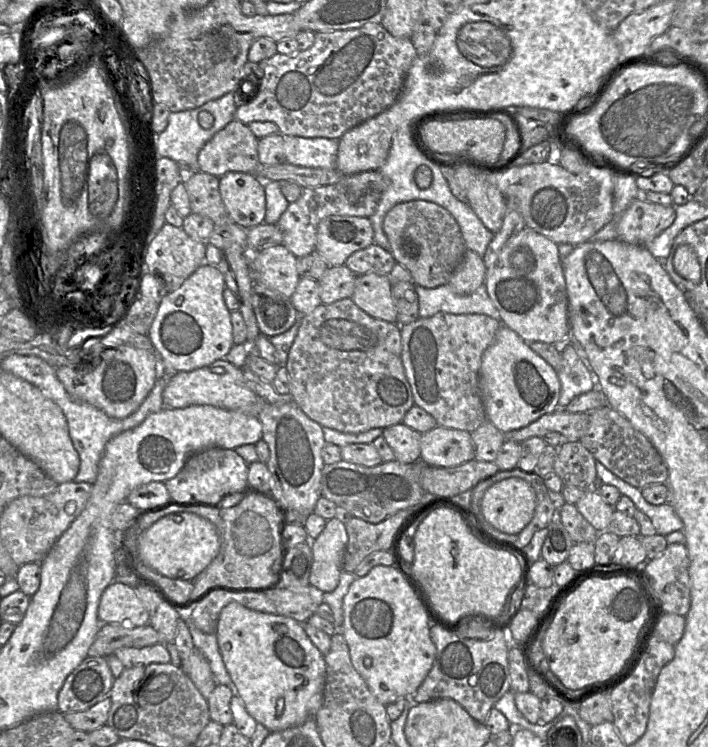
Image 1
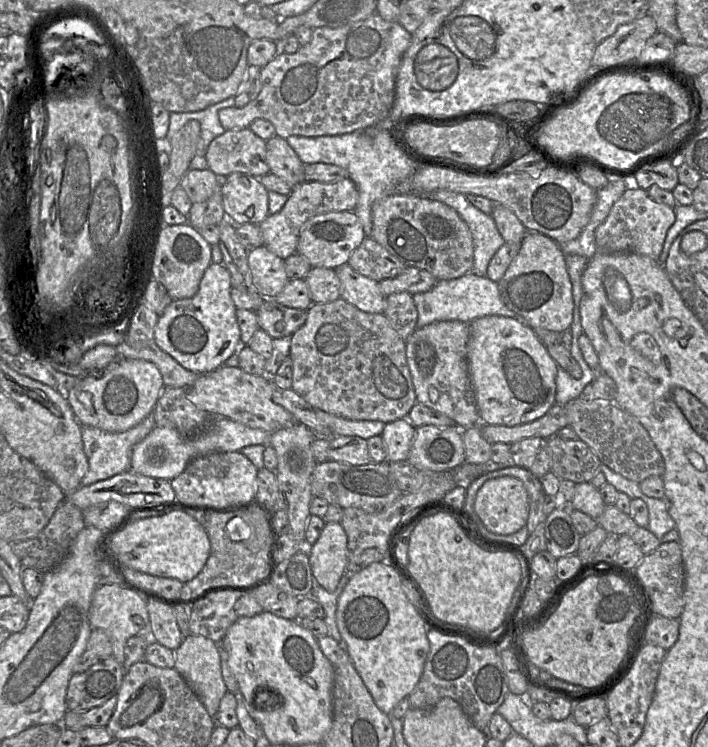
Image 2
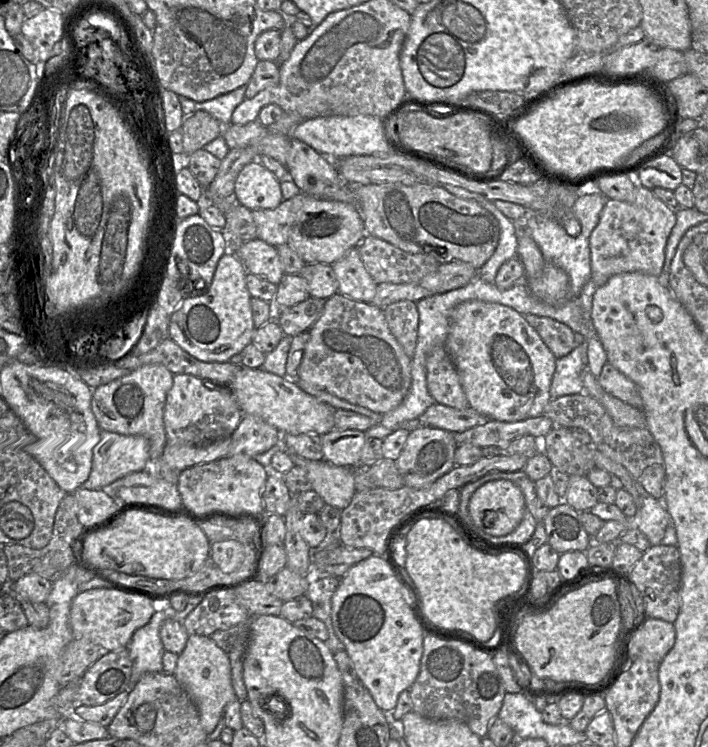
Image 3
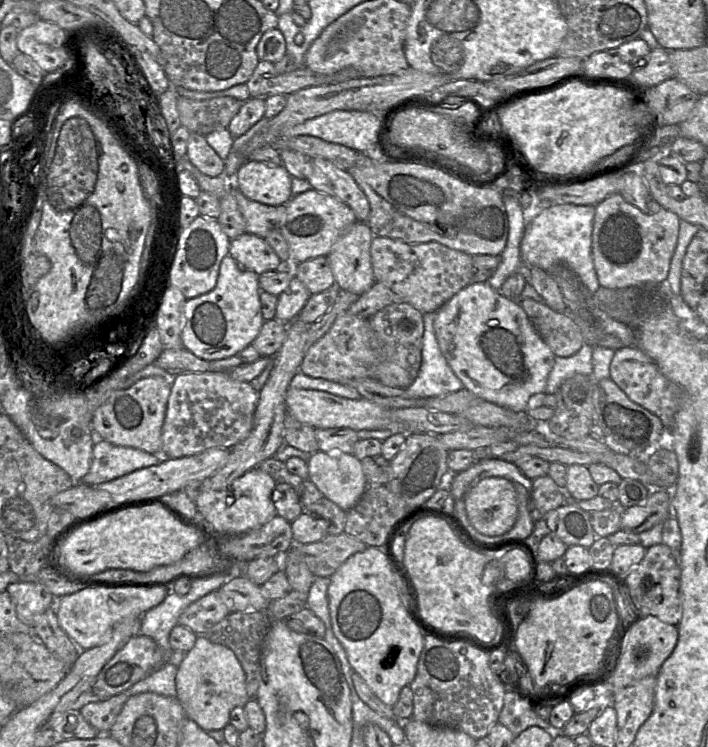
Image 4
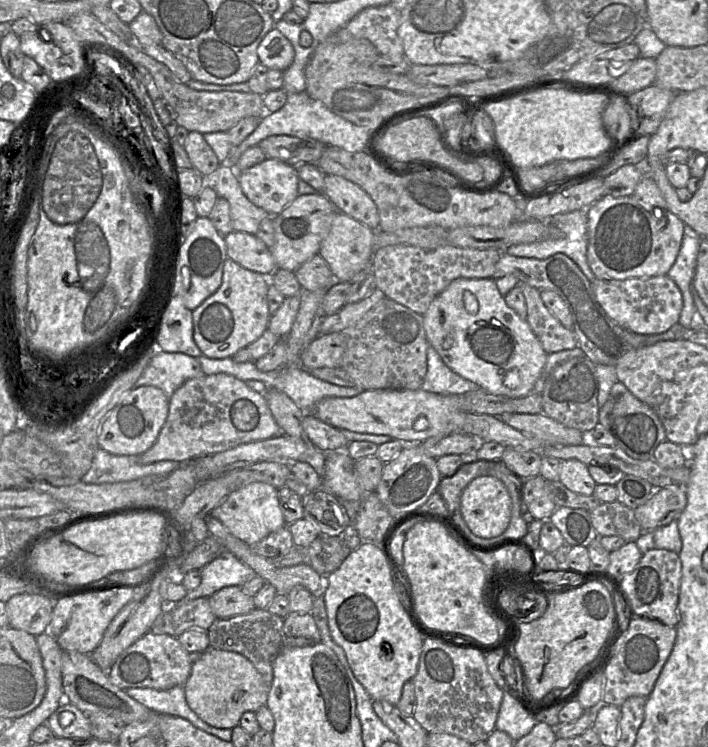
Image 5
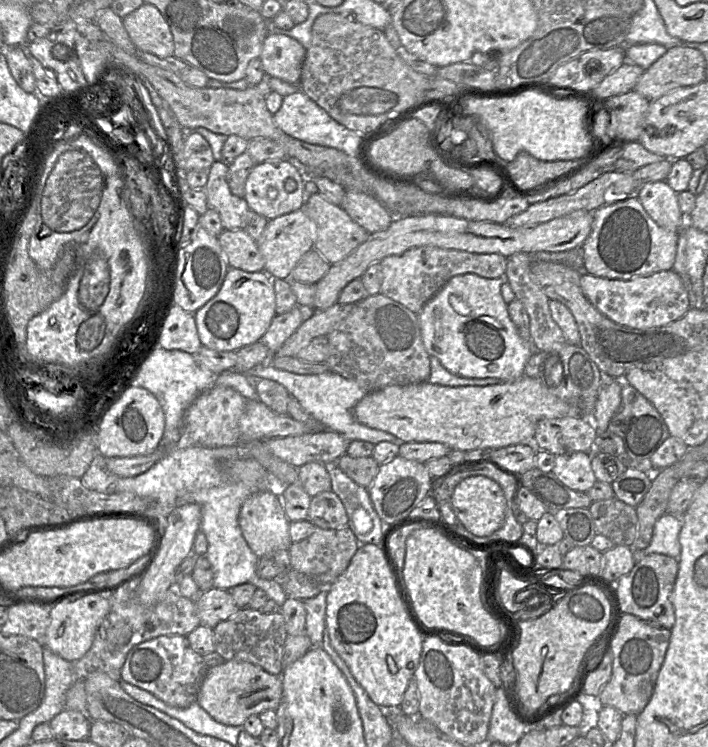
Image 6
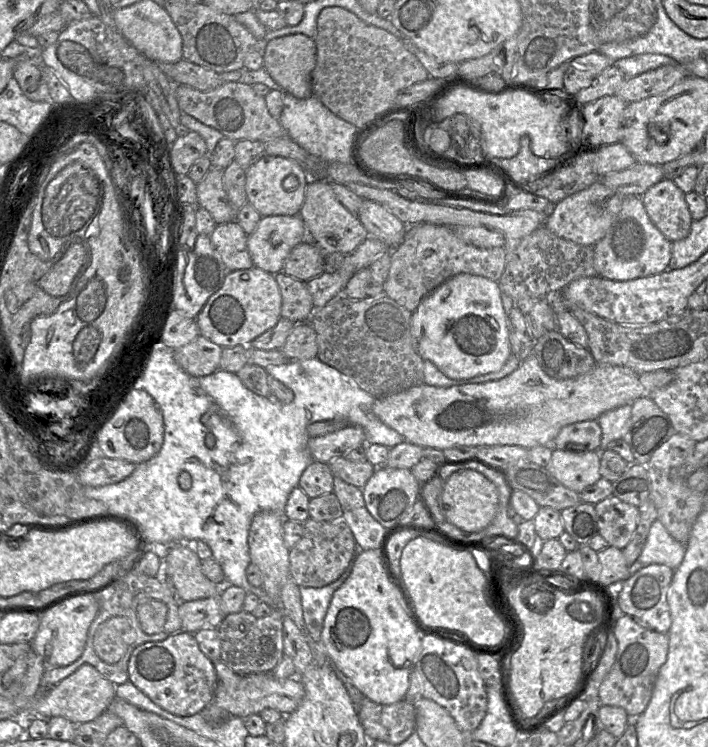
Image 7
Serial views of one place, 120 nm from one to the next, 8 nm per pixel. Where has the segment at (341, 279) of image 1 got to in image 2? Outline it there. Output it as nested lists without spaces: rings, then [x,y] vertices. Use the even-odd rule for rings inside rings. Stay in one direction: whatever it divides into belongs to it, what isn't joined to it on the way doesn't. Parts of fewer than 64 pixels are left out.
[[[312,268],[305,281],[312,304],[325,304],[340,298],[340,281],[334,269]]]

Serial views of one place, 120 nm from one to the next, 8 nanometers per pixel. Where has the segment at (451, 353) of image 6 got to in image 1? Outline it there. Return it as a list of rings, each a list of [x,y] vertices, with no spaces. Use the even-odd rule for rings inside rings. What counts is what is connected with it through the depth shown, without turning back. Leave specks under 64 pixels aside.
[[[504,325],[482,355],[479,384],[486,419],[502,433],[524,428],[558,409],[561,384],[556,371]]]

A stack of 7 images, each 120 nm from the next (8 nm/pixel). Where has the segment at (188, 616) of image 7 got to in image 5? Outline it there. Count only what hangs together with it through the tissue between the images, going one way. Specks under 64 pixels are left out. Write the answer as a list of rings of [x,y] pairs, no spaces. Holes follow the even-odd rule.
[[[240,586],[222,588],[208,599],[217,619],[228,619],[255,609],[254,597],[247,595]]]

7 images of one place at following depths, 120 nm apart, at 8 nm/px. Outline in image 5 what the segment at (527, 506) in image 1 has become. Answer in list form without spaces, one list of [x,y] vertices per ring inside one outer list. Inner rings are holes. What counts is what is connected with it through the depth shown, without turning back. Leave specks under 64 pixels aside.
[[[490,475],[474,478],[460,496],[460,514],[476,536],[500,536],[511,519],[511,498],[505,484]]]

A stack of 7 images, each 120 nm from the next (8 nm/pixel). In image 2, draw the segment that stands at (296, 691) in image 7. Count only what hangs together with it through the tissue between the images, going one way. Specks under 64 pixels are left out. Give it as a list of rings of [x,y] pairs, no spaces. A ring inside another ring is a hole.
[[[190,634],[184,637],[180,647],[175,650],[174,668],[202,702],[208,714],[215,719],[220,701],[228,691],[222,678],[218,645],[200,635]]]

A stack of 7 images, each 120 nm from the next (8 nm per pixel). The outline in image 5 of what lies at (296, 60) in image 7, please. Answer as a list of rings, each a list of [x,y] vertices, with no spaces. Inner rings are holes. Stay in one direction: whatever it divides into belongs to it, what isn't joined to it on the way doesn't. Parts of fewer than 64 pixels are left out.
[[[276,28],[270,30],[257,48],[260,64],[269,70],[285,71],[293,62],[295,51],[291,42]]]

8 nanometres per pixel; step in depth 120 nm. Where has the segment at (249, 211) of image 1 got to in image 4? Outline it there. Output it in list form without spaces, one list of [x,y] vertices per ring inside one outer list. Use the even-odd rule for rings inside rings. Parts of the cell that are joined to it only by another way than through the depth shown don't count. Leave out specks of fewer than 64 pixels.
[[[250,160],[234,176],[234,186],[247,199],[267,206],[286,205],[290,201],[291,181],[283,165]]]

